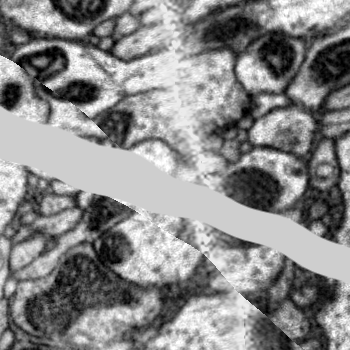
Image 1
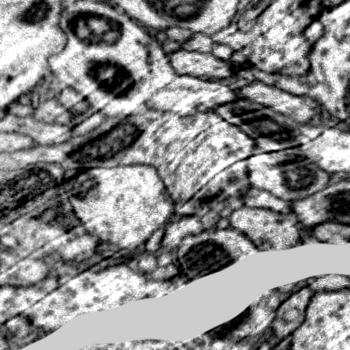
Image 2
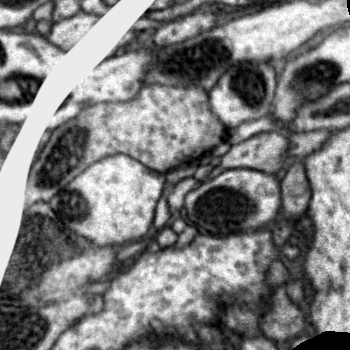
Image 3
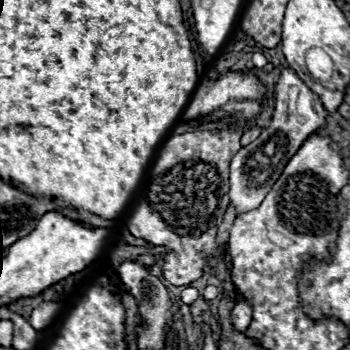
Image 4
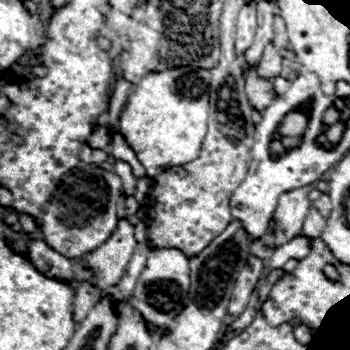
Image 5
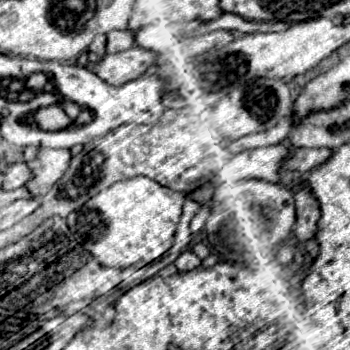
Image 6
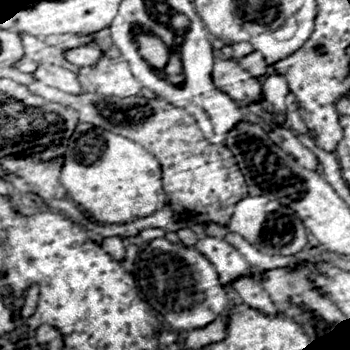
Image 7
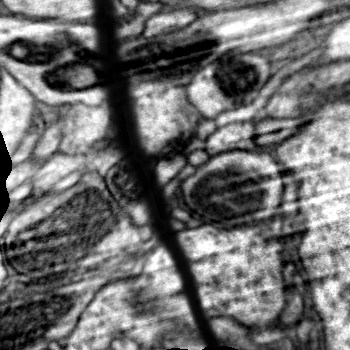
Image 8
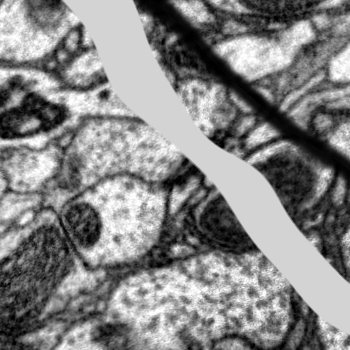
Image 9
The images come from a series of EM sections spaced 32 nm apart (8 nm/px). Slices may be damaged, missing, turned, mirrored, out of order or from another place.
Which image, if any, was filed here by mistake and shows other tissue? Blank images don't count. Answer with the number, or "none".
4

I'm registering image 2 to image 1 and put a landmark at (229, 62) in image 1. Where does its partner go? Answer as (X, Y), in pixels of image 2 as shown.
(249, 147)

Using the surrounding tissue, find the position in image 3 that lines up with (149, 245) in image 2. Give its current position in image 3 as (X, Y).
(157, 220)

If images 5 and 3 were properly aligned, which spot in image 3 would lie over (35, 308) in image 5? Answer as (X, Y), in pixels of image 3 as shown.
(339, 174)

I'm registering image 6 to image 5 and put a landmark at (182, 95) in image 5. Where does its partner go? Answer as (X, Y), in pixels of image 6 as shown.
(101, 223)

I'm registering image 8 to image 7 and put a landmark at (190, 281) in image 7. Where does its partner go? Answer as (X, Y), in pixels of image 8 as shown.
(238, 176)

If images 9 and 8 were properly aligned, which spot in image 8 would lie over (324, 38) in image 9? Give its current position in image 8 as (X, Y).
(331, 7)

